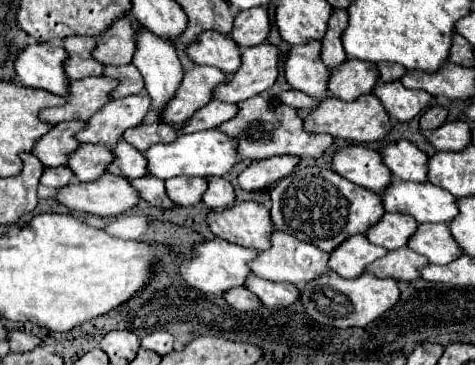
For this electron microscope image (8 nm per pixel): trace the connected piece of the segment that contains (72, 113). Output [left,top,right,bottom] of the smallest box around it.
[40,77,116,125]

